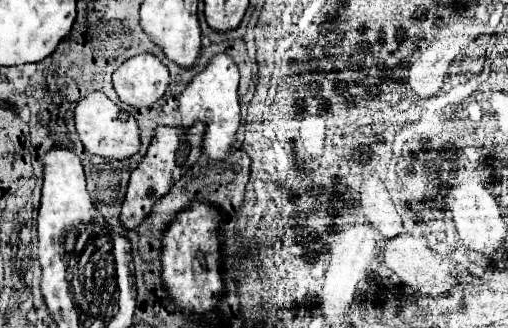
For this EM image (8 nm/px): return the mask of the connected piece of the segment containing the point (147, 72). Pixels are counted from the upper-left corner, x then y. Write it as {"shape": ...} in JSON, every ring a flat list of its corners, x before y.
{"shape":[[151,53,127,59,113,73,113,87,119,99,131,107,149,107,159,101,169,87,169,71]]}

